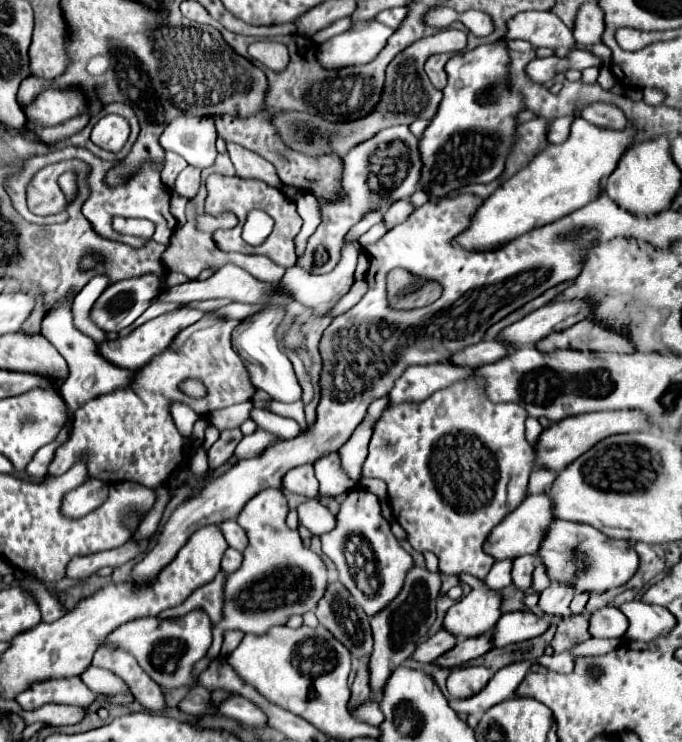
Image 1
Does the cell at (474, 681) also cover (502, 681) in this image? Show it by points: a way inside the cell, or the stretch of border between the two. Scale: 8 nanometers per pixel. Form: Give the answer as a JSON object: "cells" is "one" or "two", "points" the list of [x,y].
{"cells":"two","points":[[450,697],[462,700],[477,695],[486,687],[493,674]]}

